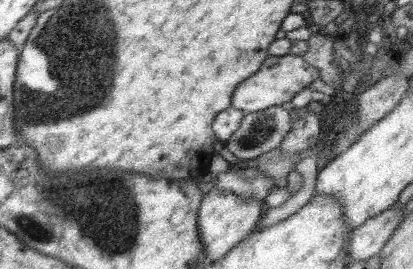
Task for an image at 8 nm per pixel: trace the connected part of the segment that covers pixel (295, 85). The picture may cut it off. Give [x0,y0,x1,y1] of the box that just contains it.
[231,55,320,114]

